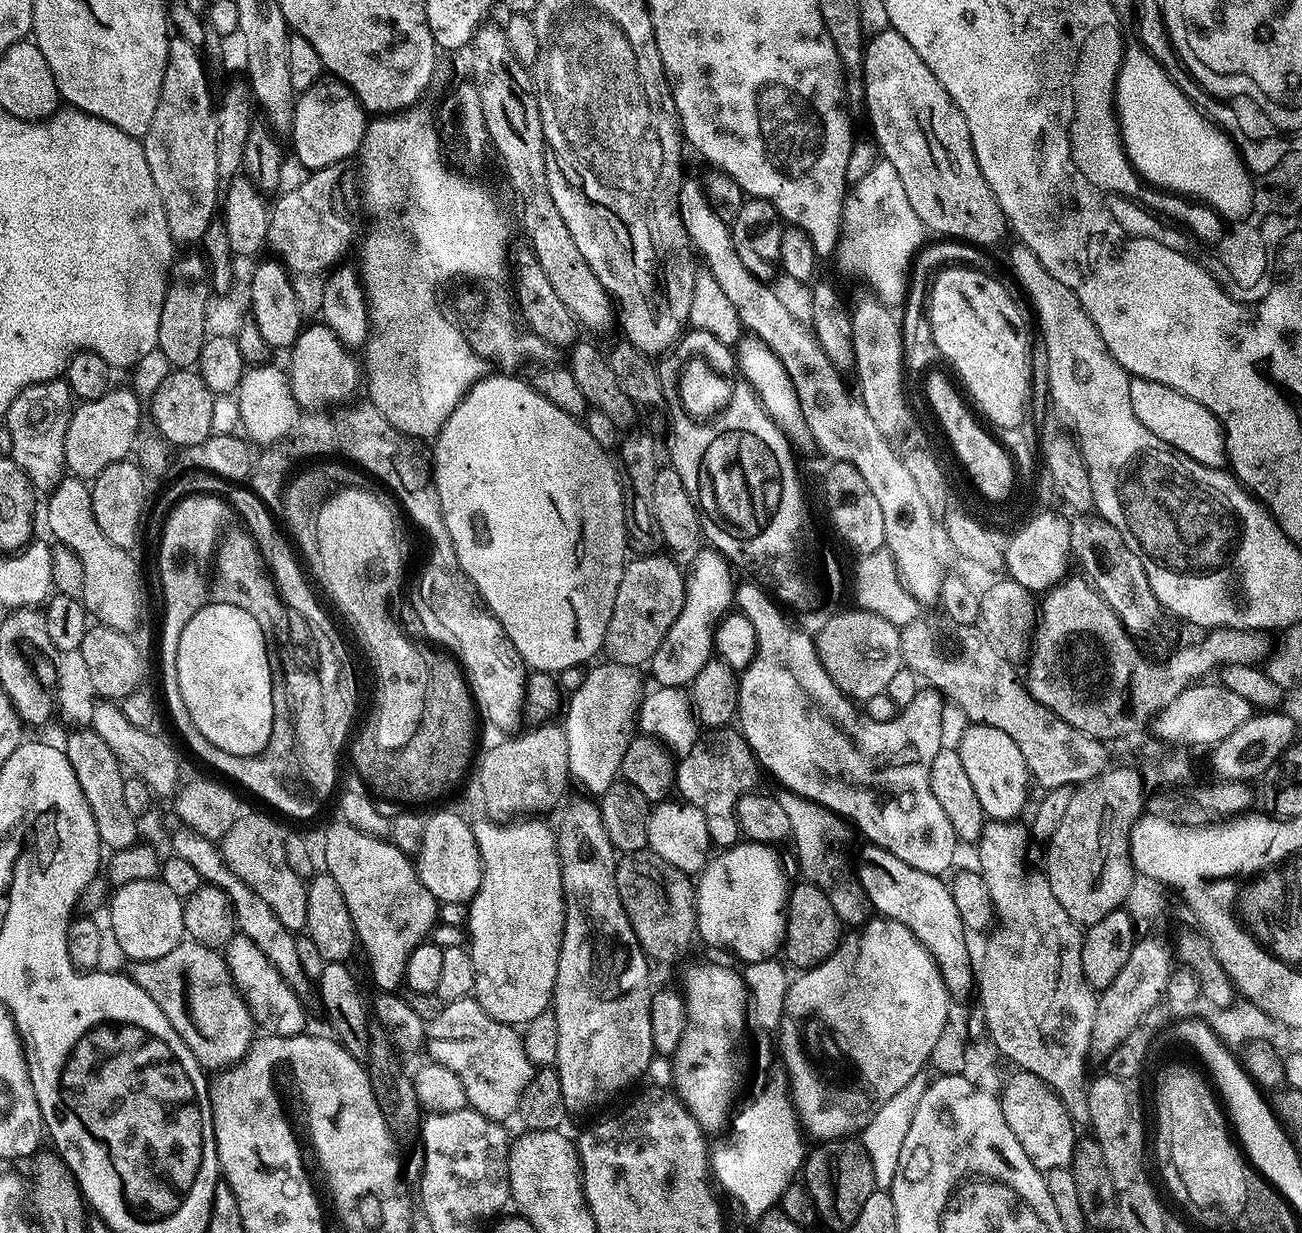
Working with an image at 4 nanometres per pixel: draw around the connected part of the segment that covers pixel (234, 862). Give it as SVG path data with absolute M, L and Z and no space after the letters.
M248 812L237 815L234 826L219 841L220 853L224 856L226 866L278 914L278 922L296 934L304 928L306 922L306 894L308 893L305 881L298 874L290 870L286 862L285 847L283 845L285 833L268 816L260 812Z

